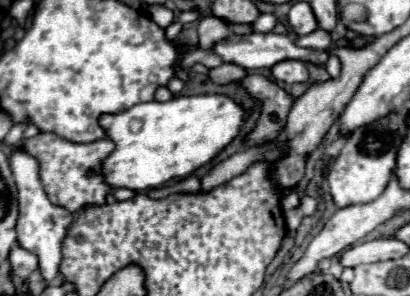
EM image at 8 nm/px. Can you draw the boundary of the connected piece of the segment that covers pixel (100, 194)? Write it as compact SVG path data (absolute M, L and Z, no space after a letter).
M40 132L34 138L22 140L22 144L18 148L22 148L26 154L30 154L34 160L38 160L40 180L42 180L48 200L54 206L60 206L74 216L80 214L88 204L94 204L94 206L106 204L106 196L112 194L112 190L114 190L104 180L104 174L102 174L102 164L114 150L114 142L108 138L96 140L90 144L74 144L74 142L58 138L56 134Z

